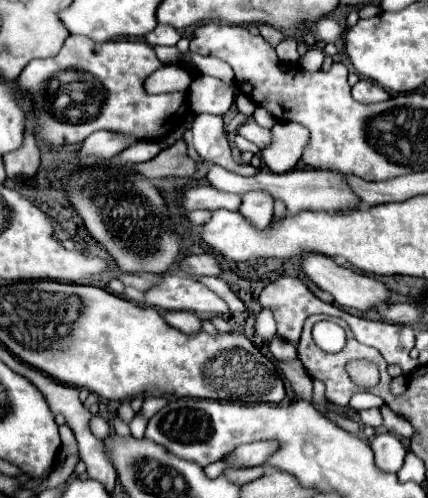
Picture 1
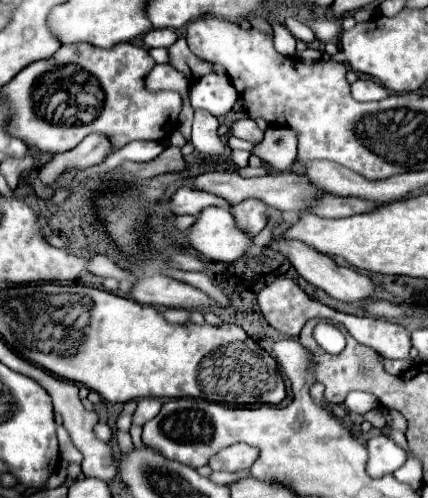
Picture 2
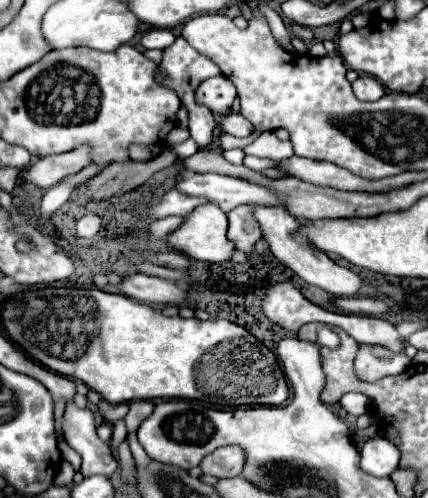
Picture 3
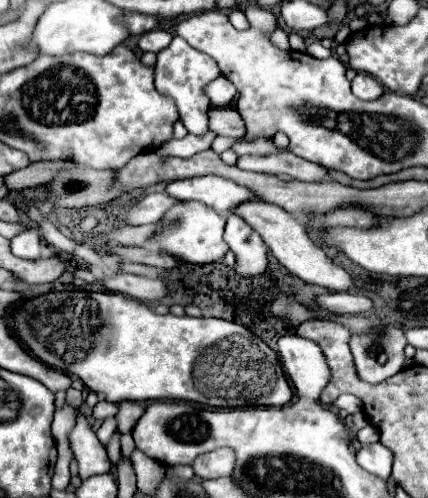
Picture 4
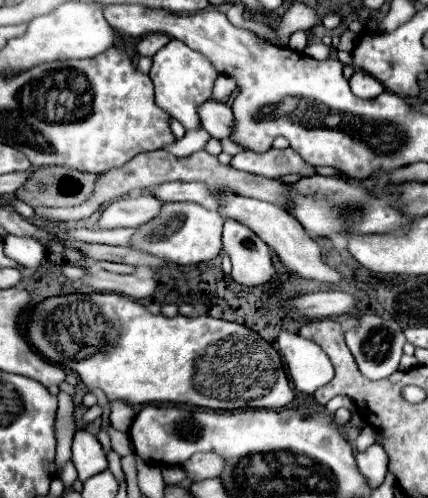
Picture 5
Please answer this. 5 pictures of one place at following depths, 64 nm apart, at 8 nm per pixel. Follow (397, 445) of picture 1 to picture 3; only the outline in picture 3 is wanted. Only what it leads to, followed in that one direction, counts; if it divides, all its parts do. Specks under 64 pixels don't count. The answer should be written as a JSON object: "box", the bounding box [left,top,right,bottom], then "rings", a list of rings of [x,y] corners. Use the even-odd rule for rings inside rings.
{"box":[360,438,400,478],"rings":[[[386,438],[366,440],[360,454],[362,470],[378,478],[390,476],[400,460],[400,452],[396,452],[396,446],[392,446]]]}

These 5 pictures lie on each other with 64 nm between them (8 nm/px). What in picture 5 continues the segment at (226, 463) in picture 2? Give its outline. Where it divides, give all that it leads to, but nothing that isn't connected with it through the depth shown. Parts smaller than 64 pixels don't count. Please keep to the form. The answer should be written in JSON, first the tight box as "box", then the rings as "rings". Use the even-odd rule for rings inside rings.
{"box":[182,454,224,480],"rings":[[[194,454],[188,462],[182,464],[188,480],[204,480],[204,478],[216,478],[220,474],[220,468],[224,468],[224,460],[214,454]]]}

